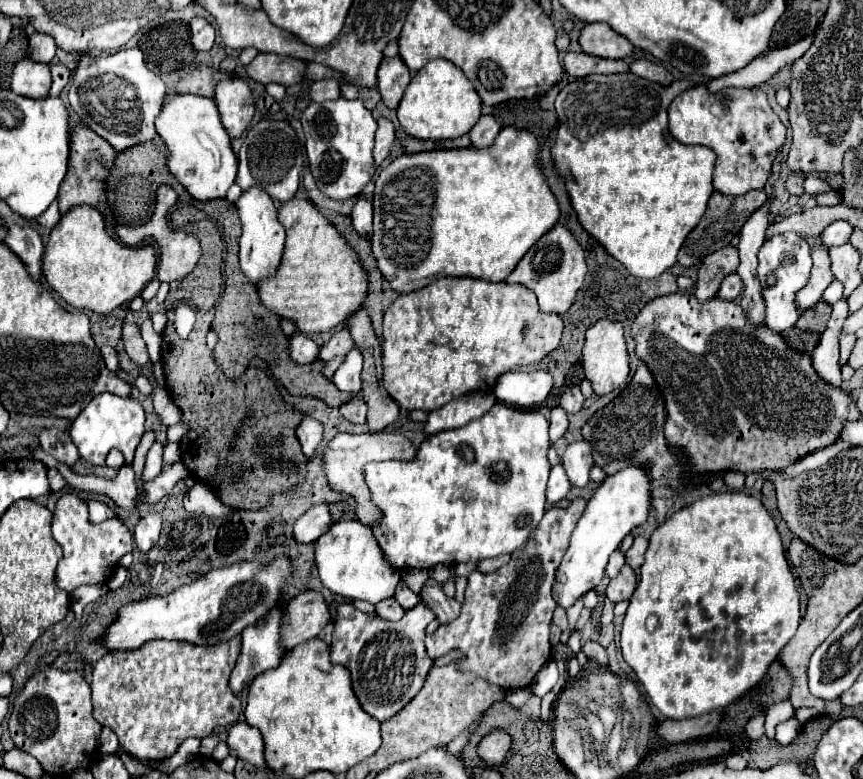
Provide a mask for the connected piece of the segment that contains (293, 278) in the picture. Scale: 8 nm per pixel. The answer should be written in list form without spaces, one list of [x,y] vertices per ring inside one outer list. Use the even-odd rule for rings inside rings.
[[[293,197],[287,203],[283,203],[283,207],[277,211],[277,217],[287,233],[285,249],[283,249],[281,263],[275,275],[267,279],[259,279],[259,285],[257,285],[259,301],[267,311],[293,321],[297,331],[301,333],[325,333],[341,325],[341,321],[347,321],[347,313],[351,315],[355,309],[363,305],[365,293],[367,293],[367,273],[363,271],[357,253],[331,227],[331,223],[311,205],[311,201]]]

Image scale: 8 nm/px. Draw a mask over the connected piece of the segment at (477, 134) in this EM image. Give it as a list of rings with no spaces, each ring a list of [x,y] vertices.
[[[483,115],[483,117],[477,121],[477,125],[471,129],[471,133],[469,133],[471,147],[473,147],[473,149],[475,149],[475,147],[489,147],[489,145],[495,141],[499,129],[501,129],[499,123],[497,123],[491,115]]]

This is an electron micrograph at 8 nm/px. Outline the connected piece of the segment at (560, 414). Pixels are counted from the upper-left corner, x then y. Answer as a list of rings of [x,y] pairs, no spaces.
[[[555,407],[551,411],[551,427],[549,427],[549,439],[551,439],[551,443],[555,443],[557,439],[561,439],[565,435],[567,425],[569,425],[567,413],[561,407]]]

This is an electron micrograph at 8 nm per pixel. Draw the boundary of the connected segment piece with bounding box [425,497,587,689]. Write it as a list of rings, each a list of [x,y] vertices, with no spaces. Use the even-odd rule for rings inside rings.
[[[573,499],[569,507],[549,507],[539,523],[539,527],[533,531],[533,535],[527,539],[527,543],[513,551],[511,561],[503,565],[499,571],[493,573],[471,573],[469,585],[465,591],[465,603],[461,607],[461,615],[447,623],[439,625],[435,633],[429,633],[425,639],[427,655],[431,659],[439,659],[447,655],[451,649],[459,649],[465,653],[465,659],[455,661],[465,671],[471,671],[479,675],[481,679],[487,679],[493,685],[499,685],[501,689],[525,689],[533,683],[539,669],[549,661],[551,657],[551,643],[549,643],[549,623],[553,617],[553,611],[557,607],[551,587],[555,581],[555,571],[569,547],[569,537],[579,521],[579,517],[585,511],[587,501],[585,499]]]

